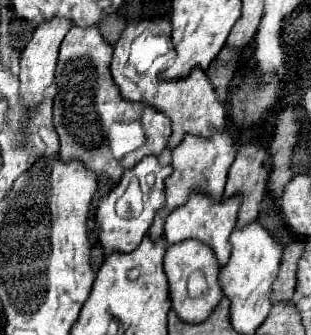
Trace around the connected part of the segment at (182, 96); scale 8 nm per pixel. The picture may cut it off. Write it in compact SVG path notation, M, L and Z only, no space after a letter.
M141 20L141 22L131 22L127 24L127 28L123 30L121 38L115 44L115 52L113 52L113 60L111 60L111 76L115 80L115 84L121 90L121 96L125 100L135 100L135 102L147 102L153 108L165 112L171 122L173 122L173 134L169 138L169 148L175 148L181 140L183 134L199 134L199 136L211 136L213 130L223 130L225 128L225 106L223 102L219 102L219 98L215 96L215 88L211 88L211 80L207 80L207 72L199 66L195 66L189 76L179 78L179 80L161 80L155 74L135 74L129 66L127 66L127 58L129 58L129 46L131 42L149 28L149 24L155 28L153 20Z

